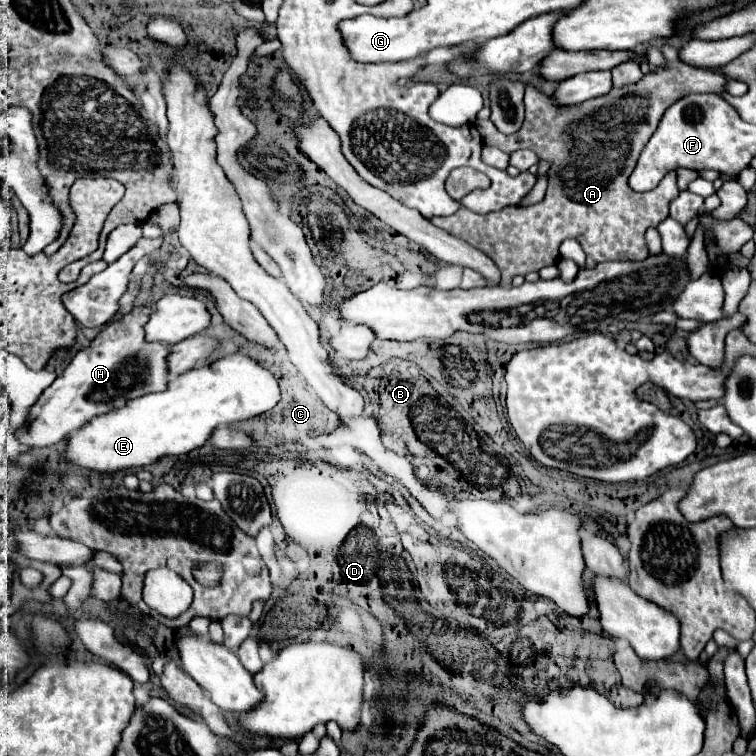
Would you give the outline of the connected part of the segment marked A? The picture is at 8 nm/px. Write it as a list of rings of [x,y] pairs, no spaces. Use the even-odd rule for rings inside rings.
[[[665,43],[661,47],[661,53],[667,61],[665,67],[659,67],[657,71],[649,71],[637,83],[631,83],[625,87],[613,87],[607,95],[589,99],[579,105],[555,107],[549,103],[547,95],[539,93],[535,87],[527,87],[525,89],[525,123],[513,135],[499,137],[499,131],[495,129],[495,125],[491,121],[475,121],[479,127],[479,133],[483,135],[483,141],[487,145],[495,145],[505,153],[511,153],[517,149],[531,149],[537,153],[539,161],[549,161],[551,167],[547,171],[549,185],[547,185],[545,199],[541,203],[535,203],[529,207],[505,207],[501,211],[487,213],[487,215],[459,209],[457,213],[453,213],[449,217],[433,217],[431,223],[437,227],[443,227],[447,233],[467,241],[475,249],[489,255],[495,261],[495,265],[499,267],[501,285],[505,285],[505,287],[511,285],[511,279],[515,275],[527,275],[531,271],[539,271],[541,267],[555,265],[559,261],[559,245],[565,239],[577,239],[581,243],[581,247],[587,255],[589,269],[593,269],[595,265],[599,265],[603,261],[641,261],[641,259],[645,259],[649,253],[647,253],[643,235],[649,227],[657,227],[663,219],[669,217],[669,203],[679,195],[677,175],[675,175],[675,171],[667,173],[663,177],[663,181],[647,193],[631,191],[631,187],[627,185],[627,179],[629,179],[631,171],[635,169],[635,163],[637,163],[643,147],[647,145],[649,137],[657,129],[667,107],[671,107],[677,99],[681,99],[689,93],[707,93],[707,91],[725,93],[725,85],[727,85],[727,79],[715,71],[693,69],[693,67],[687,67],[685,63],[679,63],[679,59],[675,55],[675,47],[671,47],[669,43]]]

